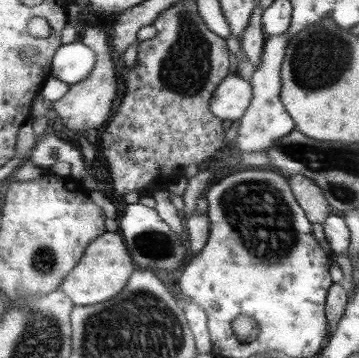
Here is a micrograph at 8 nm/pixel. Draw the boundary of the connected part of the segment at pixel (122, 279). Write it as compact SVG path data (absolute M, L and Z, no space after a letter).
M107 231L87 248L79 264L65 277L60 287L68 295L71 294L75 305L93 306L99 302L107 302L123 292L137 267L123 236L118 231Z

